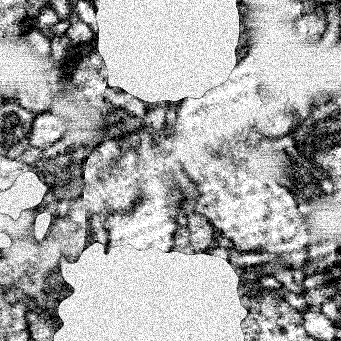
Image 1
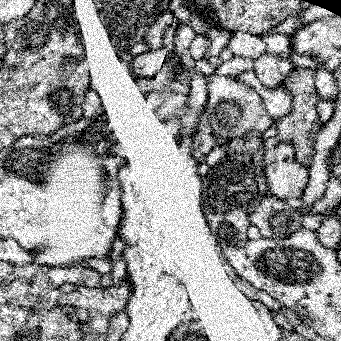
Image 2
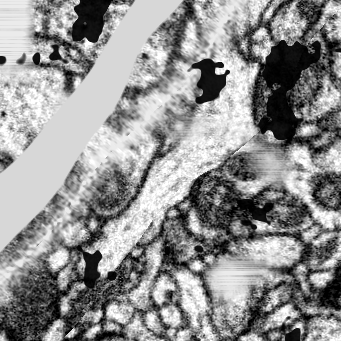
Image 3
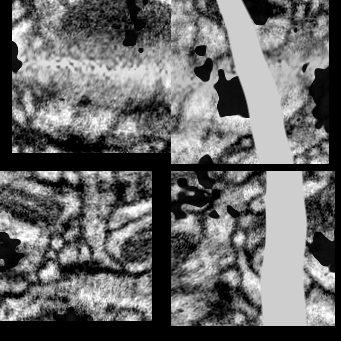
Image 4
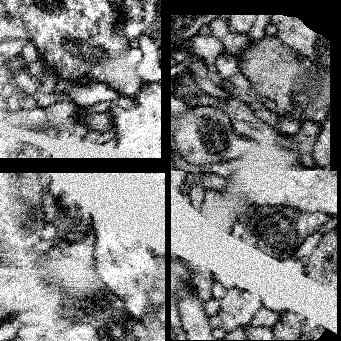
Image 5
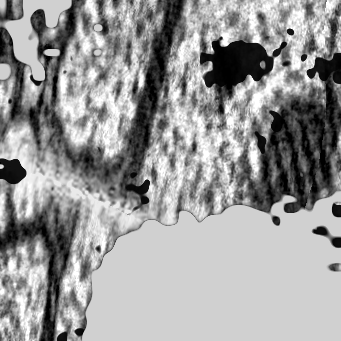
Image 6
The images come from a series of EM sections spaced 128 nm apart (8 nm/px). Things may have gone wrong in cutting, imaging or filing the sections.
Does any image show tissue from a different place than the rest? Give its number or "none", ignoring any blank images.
6

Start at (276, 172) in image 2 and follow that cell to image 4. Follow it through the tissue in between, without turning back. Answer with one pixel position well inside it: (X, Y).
(212, 41)

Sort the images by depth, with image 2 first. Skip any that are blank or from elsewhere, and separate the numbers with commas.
2, 3, 1, 5, 4

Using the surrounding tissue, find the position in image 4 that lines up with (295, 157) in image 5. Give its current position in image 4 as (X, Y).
(252, 289)

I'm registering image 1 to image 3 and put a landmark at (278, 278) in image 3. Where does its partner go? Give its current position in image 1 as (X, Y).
(46, 101)

